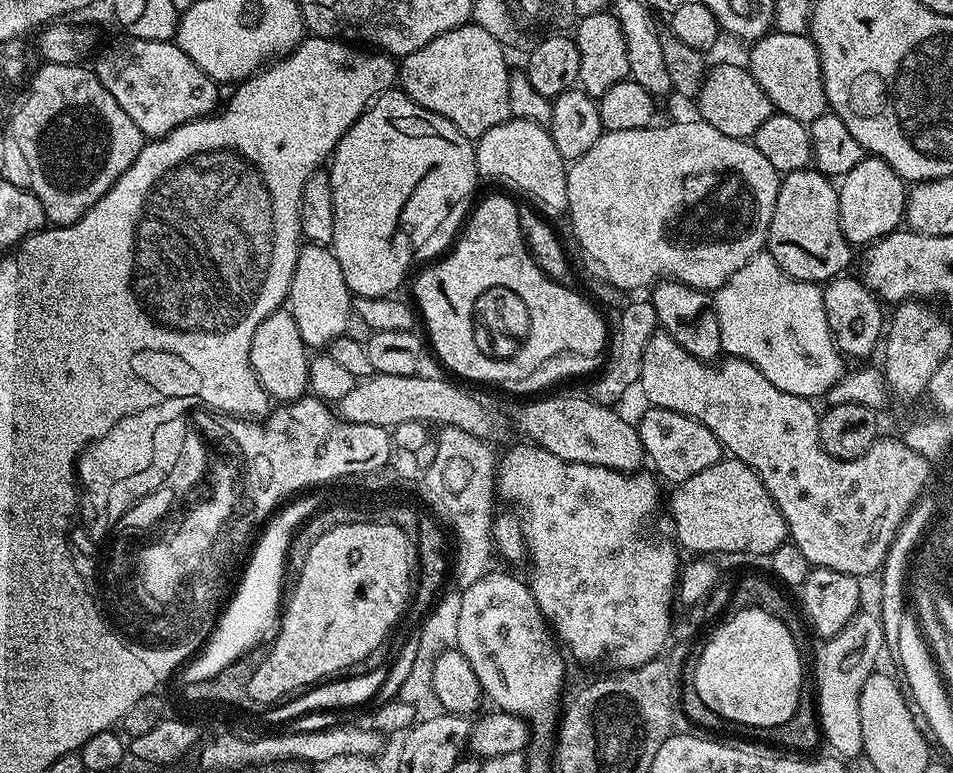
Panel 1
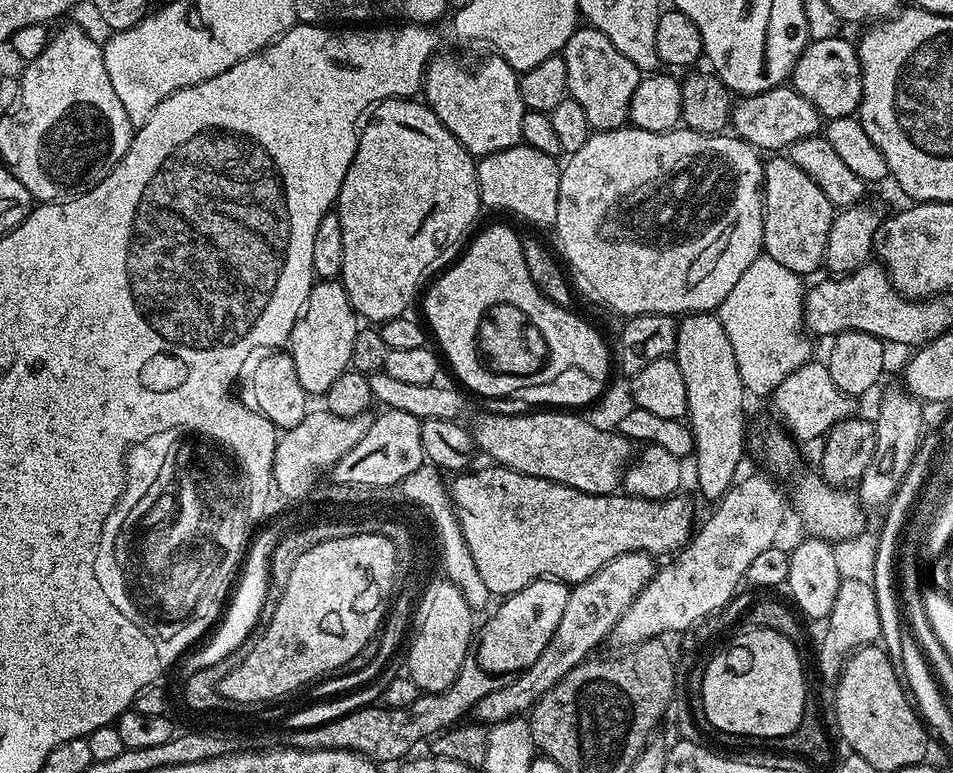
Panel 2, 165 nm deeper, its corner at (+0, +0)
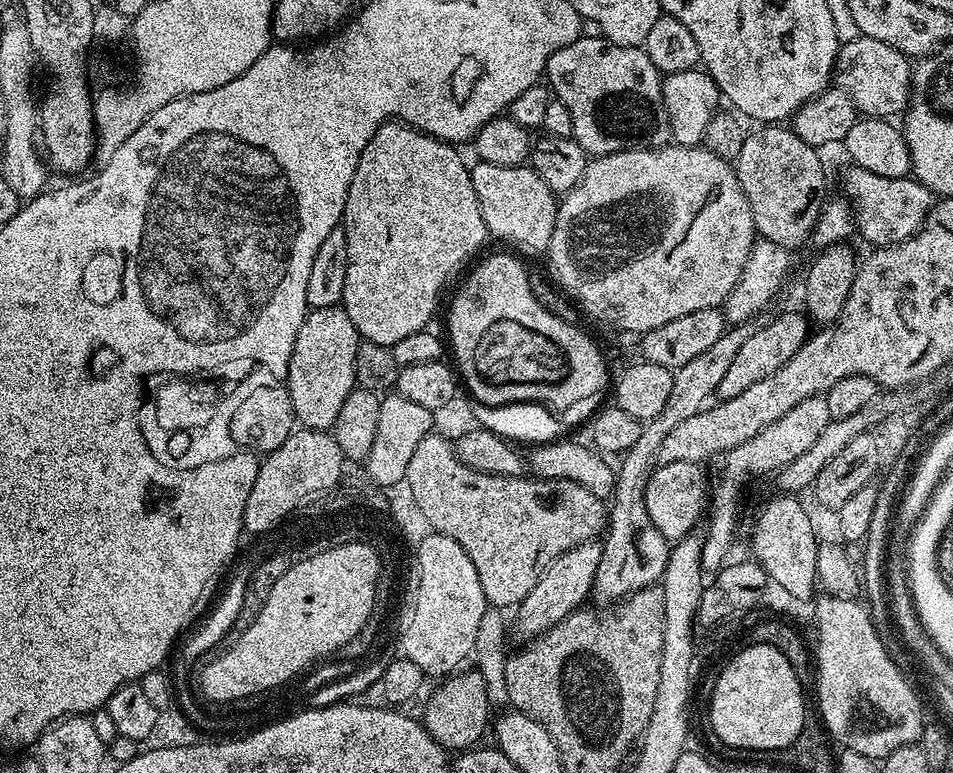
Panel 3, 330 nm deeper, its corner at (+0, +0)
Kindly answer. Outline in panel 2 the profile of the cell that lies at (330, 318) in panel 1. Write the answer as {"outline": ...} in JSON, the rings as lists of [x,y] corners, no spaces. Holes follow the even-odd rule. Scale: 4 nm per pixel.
{"outline":[[[317,279],[312,285],[303,312],[296,319],[290,341],[294,366],[298,370],[298,382],[302,382],[304,389],[313,397],[323,397],[332,383],[343,372],[349,371],[357,327],[356,311],[339,279]]]}

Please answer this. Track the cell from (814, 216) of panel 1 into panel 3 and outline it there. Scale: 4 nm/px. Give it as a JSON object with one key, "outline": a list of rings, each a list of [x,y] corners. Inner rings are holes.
{"outline":[[[760,126],[757,132],[749,131],[742,142],[742,150],[738,150],[738,158],[734,162],[736,177],[746,194],[746,202],[750,202],[750,214],[756,227],[759,239],[769,240],[778,246],[795,250],[799,244],[808,244],[814,226],[820,217],[820,206],[826,199],[824,193],[824,164],[820,161],[821,153],[811,148],[798,134],[794,134],[788,126]]]}

